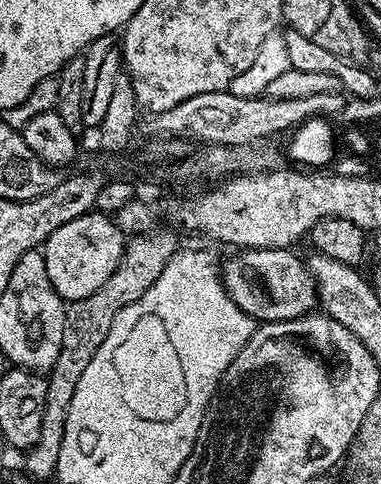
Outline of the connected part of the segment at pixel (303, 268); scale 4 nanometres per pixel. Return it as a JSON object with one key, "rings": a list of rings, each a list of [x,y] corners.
{"rings":[[[289,248],[272,250],[242,249],[233,252],[220,267],[221,283],[235,300],[235,304],[258,323],[286,322],[302,318],[318,305],[317,288],[308,272],[306,263],[293,255]]]}

